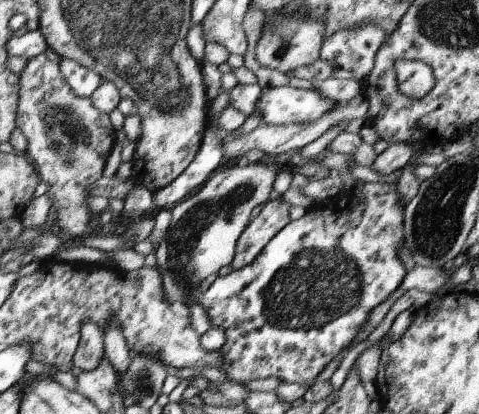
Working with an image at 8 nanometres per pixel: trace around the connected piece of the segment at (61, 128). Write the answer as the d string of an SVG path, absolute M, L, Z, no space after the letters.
M38 54L30 60L26 60L24 70L18 74L18 108L16 108L16 128L26 136L28 148L26 156L32 162L32 166L38 172L40 182L48 184L46 196L52 198L52 206L58 210L58 220L52 224L54 232L62 234L68 240L78 240L84 236L90 220L90 210L84 204L84 198L88 198L88 186L102 178L102 170L106 166L106 160L112 152L112 146L116 142L116 130L110 126L108 114L102 114L92 106L90 98L78 98L72 94L70 86L66 84L64 76L60 74L58 64L48 62L44 54Z

